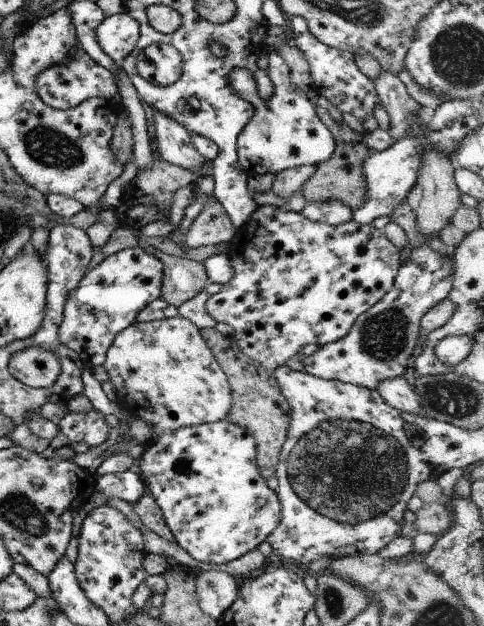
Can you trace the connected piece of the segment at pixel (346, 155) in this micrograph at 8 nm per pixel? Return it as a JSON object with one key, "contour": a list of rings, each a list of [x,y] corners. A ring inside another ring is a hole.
{"contour":[[[316,106],[315,109],[318,118],[320,118],[320,120],[326,125],[326,128],[328,128],[328,130],[333,134],[335,140],[335,151],[328,160],[325,160],[316,166],[317,169],[303,184],[301,189],[308,203],[324,202],[330,199],[336,199],[343,202],[346,206],[349,206],[352,210],[355,210],[366,202],[367,184],[365,174],[363,173],[363,166],[370,152],[376,151],[369,149],[365,142],[362,141],[362,134],[352,131],[352,129],[348,127],[347,123],[344,121],[336,122],[336,120],[333,120],[330,112],[327,111],[325,107]]]}

